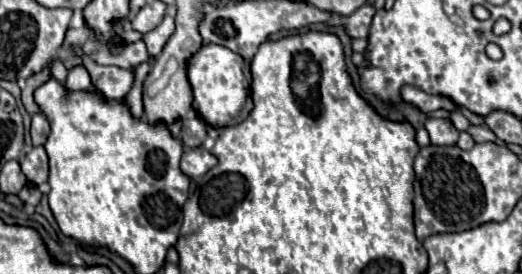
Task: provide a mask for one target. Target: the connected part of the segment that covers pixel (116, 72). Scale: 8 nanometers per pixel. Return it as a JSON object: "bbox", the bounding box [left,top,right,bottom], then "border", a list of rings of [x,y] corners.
{"bbox":[72,46,134,99],"border":[[[72,46],[74,55],[82,58],[82,63],[90,71],[92,85],[102,91],[106,97],[112,99],[122,99],[134,85],[134,71],[122,69],[122,67],[104,67],[98,65],[90,55],[85,55],[78,46]]]}

